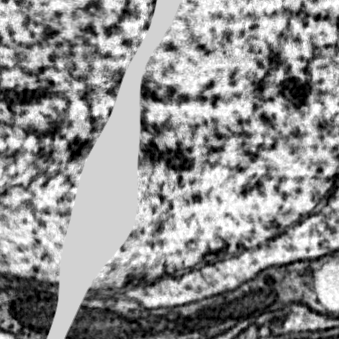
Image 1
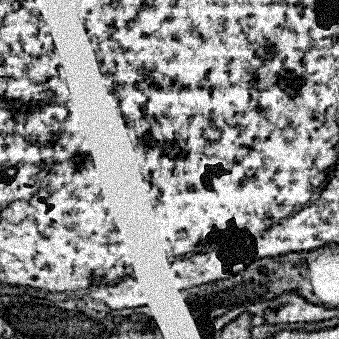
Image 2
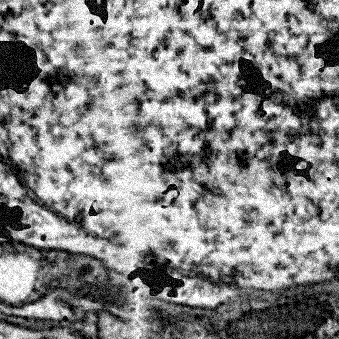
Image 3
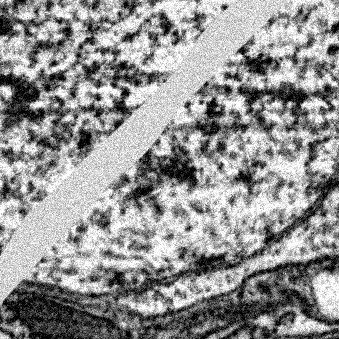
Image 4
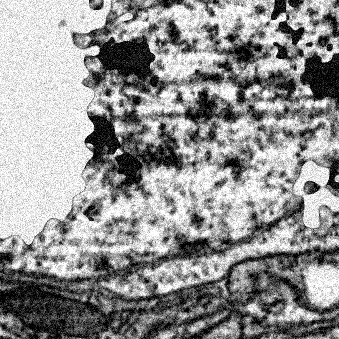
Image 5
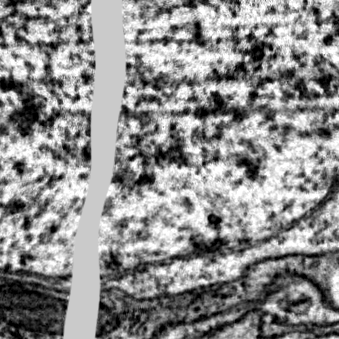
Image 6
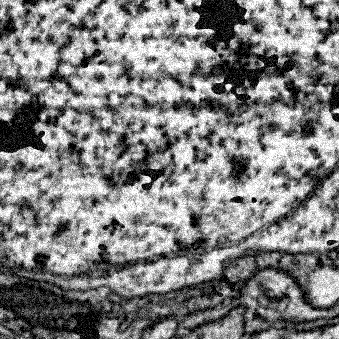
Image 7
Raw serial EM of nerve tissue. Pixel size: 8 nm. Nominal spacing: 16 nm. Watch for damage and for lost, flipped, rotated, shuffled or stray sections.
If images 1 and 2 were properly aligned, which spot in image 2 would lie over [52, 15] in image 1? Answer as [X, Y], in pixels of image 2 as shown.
[84, 13]

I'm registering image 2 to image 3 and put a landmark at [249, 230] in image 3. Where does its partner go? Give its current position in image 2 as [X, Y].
[72, 233]

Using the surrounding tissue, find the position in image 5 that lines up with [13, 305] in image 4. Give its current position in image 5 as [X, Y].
[5, 297]

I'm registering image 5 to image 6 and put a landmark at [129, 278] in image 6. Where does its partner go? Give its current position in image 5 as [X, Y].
[118, 278]

